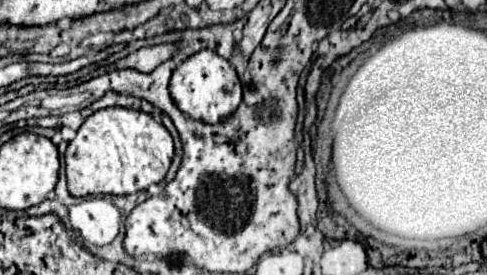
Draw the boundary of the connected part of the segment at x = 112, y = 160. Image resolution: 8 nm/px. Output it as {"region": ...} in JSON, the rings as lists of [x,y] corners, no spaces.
{"region":[[[108,107],[92,113],[82,127],[78,129],[78,135],[68,143],[66,149],[66,177],[68,177],[68,191],[74,197],[86,197],[86,195],[130,195],[136,191],[148,189],[152,183],[160,183],[164,175],[170,169],[174,157],[174,145],[172,135],[168,129],[154,121],[152,115],[144,111],[134,111],[126,107]]]}

